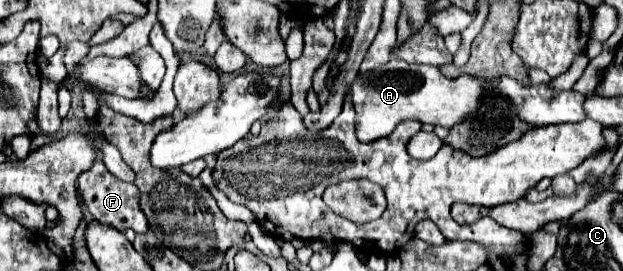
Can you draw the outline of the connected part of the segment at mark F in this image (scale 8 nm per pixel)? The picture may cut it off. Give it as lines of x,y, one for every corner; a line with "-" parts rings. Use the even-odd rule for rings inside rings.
97,159
89,171
79,175
77,189
79,189
79,197
81,197
83,205
89,209
89,213
99,223
107,223
119,231
125,231
129,227
135,231
149,231
147,217
143,215
143,209
139,207
139,189
133,183
115,179
115,175
111,175
107,171
107,167
101,159

